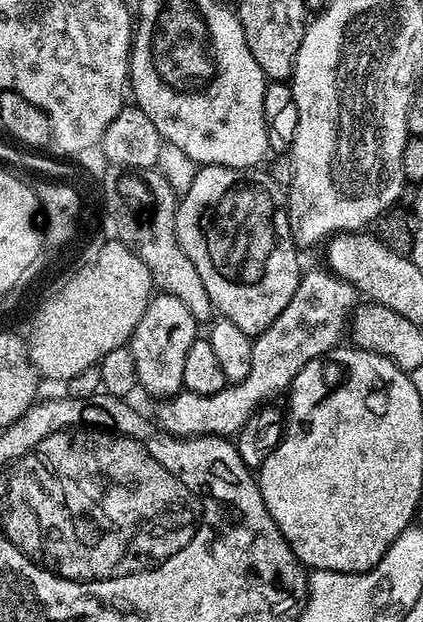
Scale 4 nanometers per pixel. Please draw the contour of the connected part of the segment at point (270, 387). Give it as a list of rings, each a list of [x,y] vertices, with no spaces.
[[[329,269],[323,271],[307,270],[303,274],[302,280],[298,282],[296,293],[292,293],[292,301],[284,305],[284,313],[268,325],[252,342],[252,369],[248,369],[248,377],[244,377],[239,383],[231,383],[220,393],[211,395],[201,395],[188,390],[181,390],[176,395],[172,395],[161,400],[162,408],[158,411],[157,426],[165,431],[167,435],[175,437],[193,437],[195,435],[220,435],[223,437],[237,436],[238,431],[246,424],[248,417],[257,411],[259,407],[274,401],[277,395],[285,396],[294,383],[296,373],[308,365],[308,361],[321,359],[323,355],[335,350],[342,339],[342,334],[347,334],[348,324],[359,306],[360,292],[357,287],[349,283],[346,279],[341,279]]]

